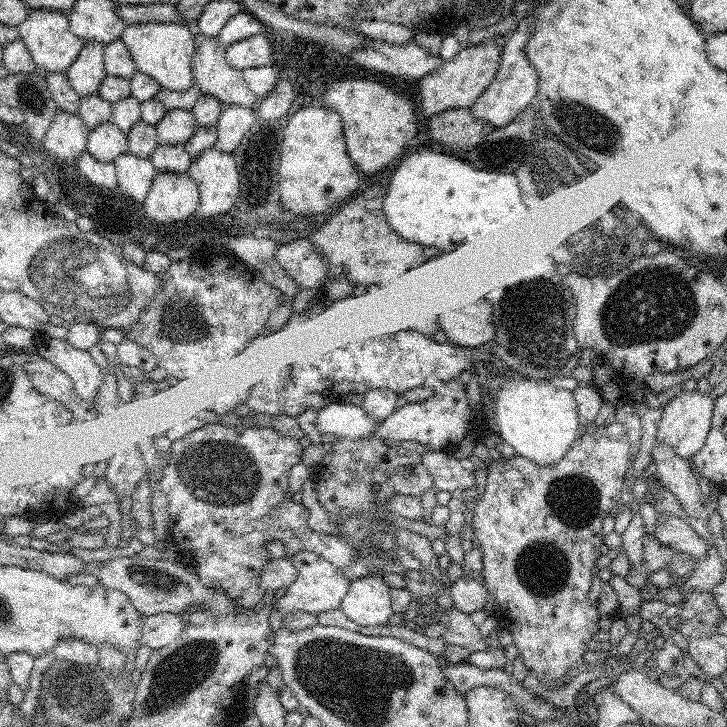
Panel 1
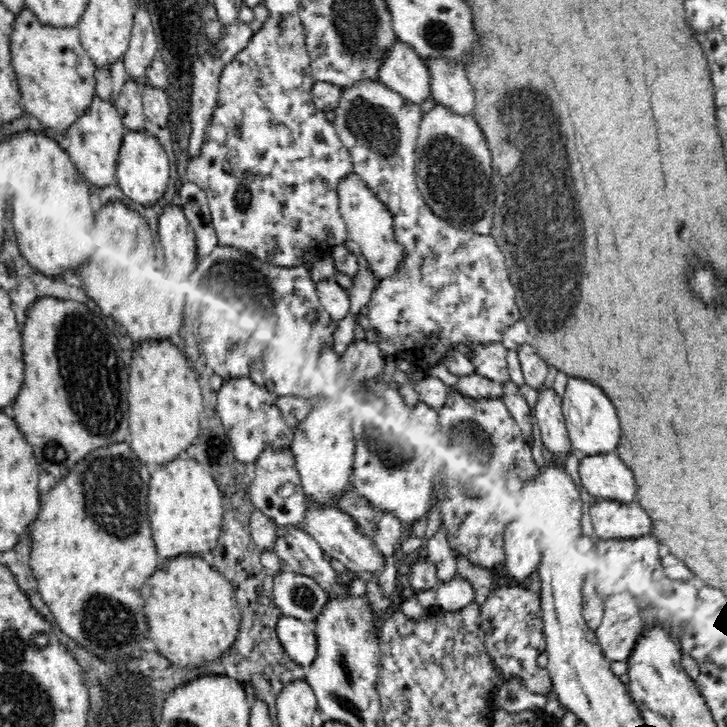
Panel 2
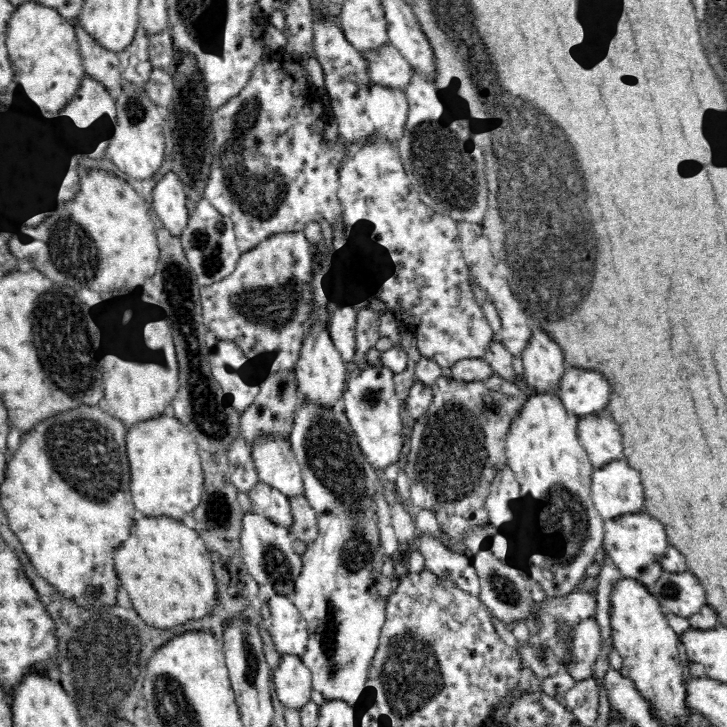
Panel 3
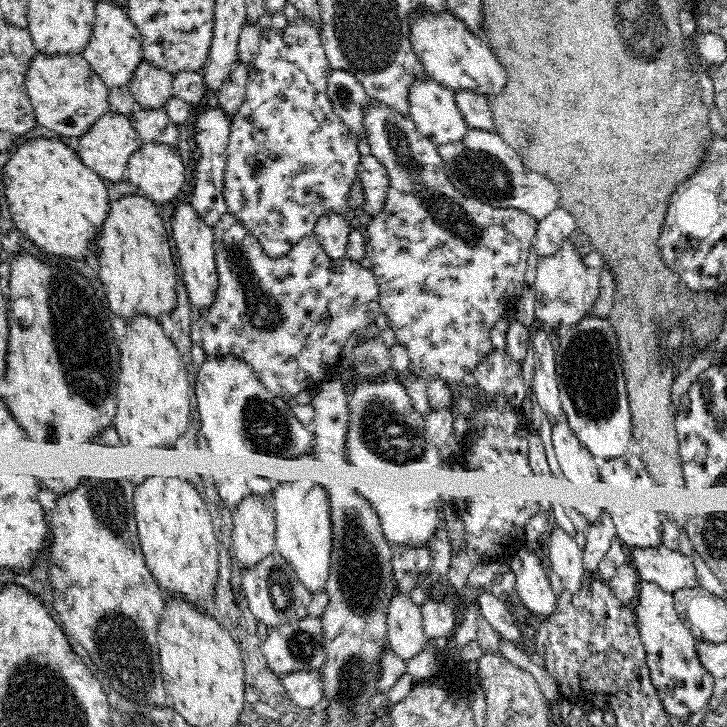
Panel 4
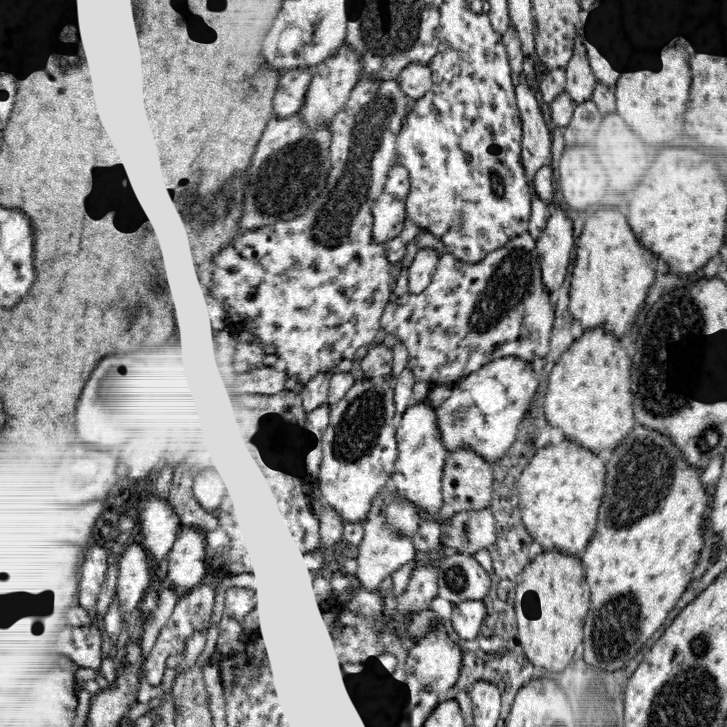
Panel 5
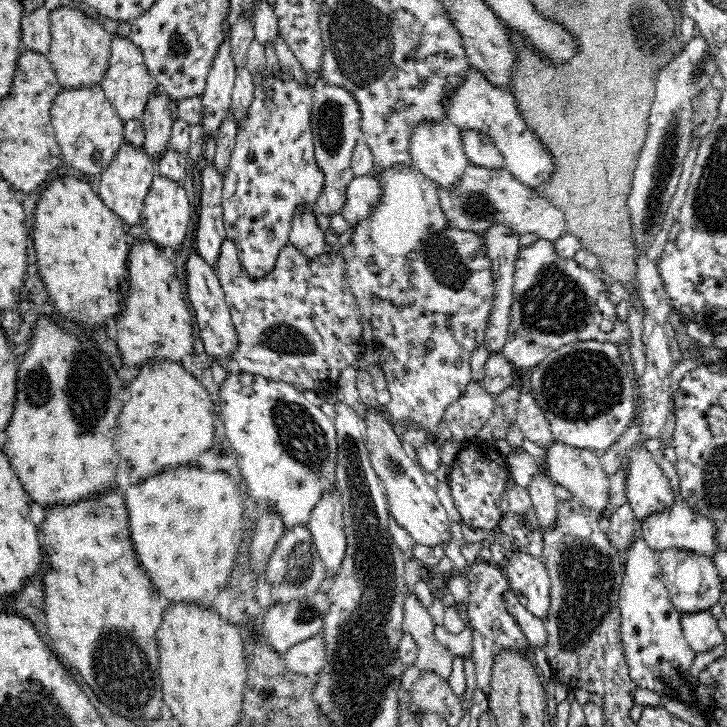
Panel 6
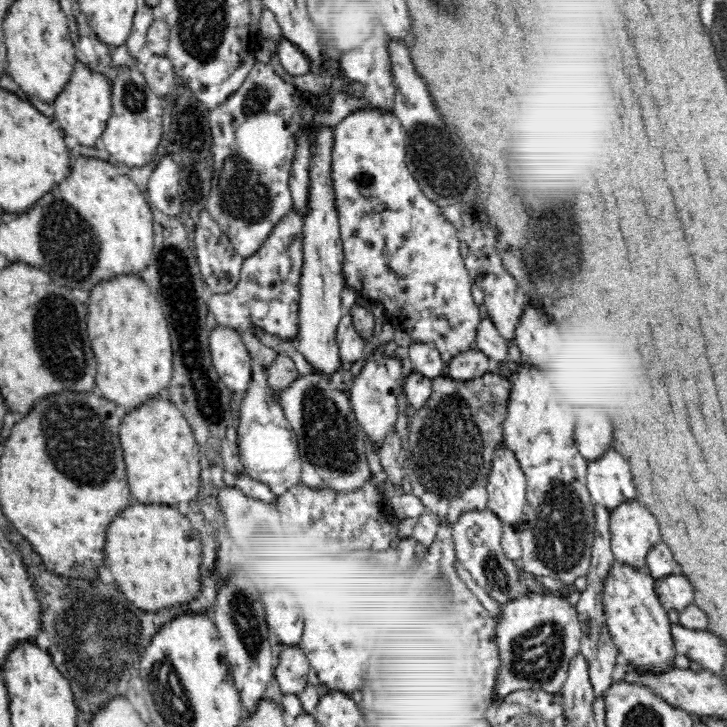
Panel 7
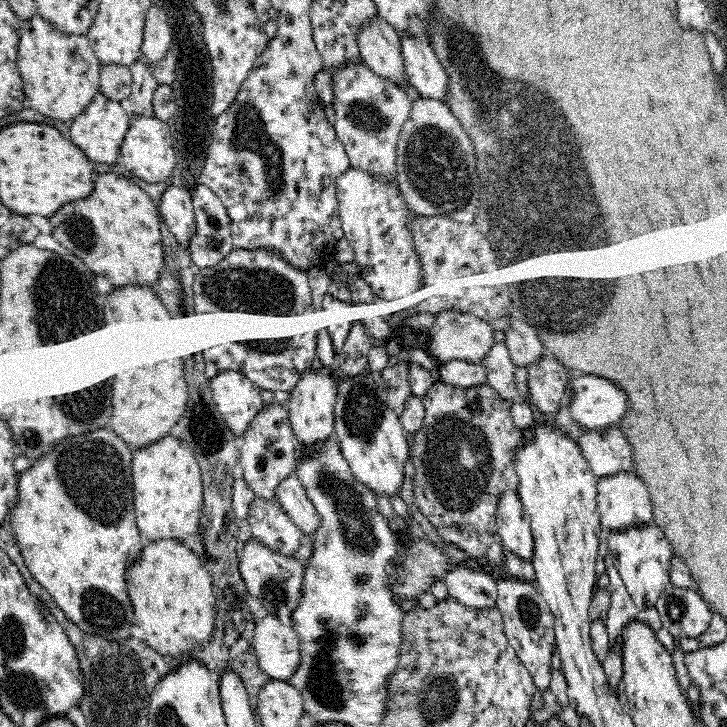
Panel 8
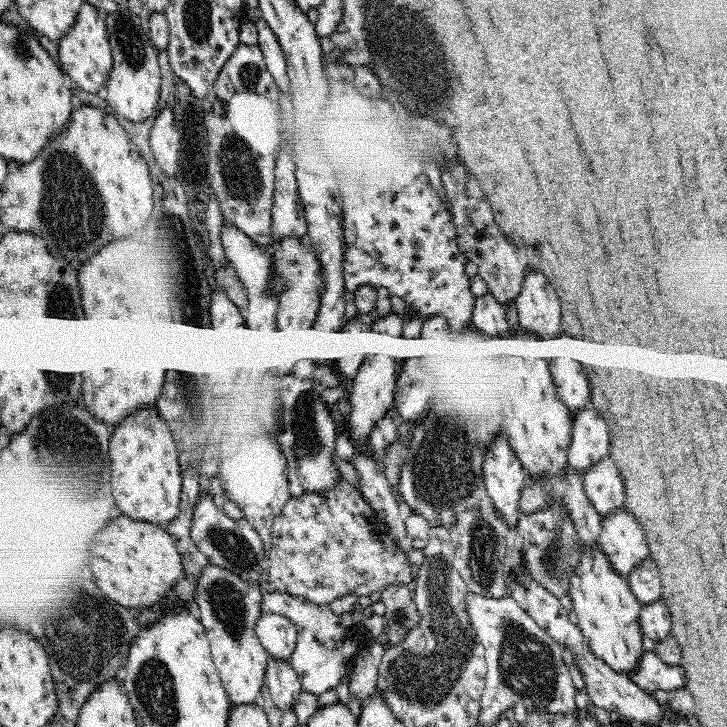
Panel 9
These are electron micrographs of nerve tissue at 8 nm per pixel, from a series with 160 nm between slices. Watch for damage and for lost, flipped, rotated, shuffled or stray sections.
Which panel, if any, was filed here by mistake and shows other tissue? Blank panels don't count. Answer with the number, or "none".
1

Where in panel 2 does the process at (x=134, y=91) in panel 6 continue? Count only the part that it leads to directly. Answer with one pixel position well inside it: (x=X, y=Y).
(x=106, y=31)

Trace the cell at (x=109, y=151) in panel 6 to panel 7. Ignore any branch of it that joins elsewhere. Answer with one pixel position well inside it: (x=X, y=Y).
(x=41, y=53)

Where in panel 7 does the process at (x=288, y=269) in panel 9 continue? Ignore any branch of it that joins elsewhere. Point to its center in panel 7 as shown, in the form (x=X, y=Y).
(x=283, y=373)

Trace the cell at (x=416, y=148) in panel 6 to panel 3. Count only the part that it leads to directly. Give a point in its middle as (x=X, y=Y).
(x=363, y=20)

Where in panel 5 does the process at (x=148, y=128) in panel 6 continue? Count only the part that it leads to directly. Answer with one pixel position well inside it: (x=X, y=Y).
(x=579, y=80)

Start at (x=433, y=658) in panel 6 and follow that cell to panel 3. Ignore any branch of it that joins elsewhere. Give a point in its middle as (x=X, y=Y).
(x=276, y=465)

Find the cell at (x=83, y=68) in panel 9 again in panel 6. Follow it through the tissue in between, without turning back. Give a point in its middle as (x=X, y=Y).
(x=124, y=186)

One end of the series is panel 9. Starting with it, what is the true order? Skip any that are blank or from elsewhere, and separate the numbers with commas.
9, 7, 3, 8, 2, 5, 4, 6

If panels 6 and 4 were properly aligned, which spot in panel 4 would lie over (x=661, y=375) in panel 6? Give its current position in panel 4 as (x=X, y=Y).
(x=657, y=378)

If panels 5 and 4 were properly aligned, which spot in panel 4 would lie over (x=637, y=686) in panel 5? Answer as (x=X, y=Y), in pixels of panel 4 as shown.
(x=86, y=676)

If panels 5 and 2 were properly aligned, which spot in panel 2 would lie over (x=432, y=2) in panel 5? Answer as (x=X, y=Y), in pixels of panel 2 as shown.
(x=315, y=26)

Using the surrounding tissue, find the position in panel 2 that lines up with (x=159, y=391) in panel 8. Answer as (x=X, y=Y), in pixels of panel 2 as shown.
(x=169, y=395)

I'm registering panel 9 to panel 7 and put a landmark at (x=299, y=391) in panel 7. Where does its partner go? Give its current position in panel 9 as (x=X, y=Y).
(x=288, y=408)

